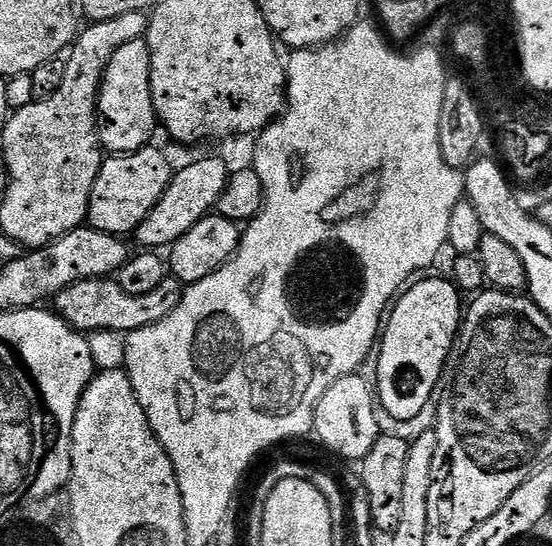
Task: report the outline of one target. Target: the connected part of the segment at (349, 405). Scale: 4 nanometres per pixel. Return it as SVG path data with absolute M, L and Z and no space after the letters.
M360 372L342 376L334 380L334 384L326 388L322 400L318 400L312 421L314 438L330 453L349 458L354 464L359 463L382 435L382 422L376 419L376 410L378 414L378 402L369 379Z

